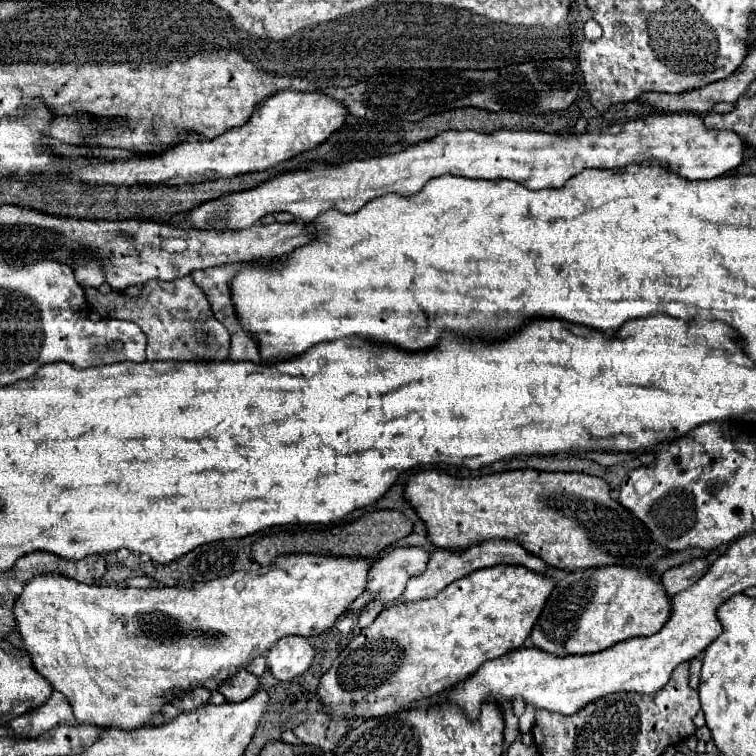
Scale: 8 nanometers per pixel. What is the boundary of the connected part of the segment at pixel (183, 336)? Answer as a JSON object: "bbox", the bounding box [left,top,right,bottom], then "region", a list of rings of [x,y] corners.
{"bbox":[86,276,230,360],"region":[[[190,276],[162,282],[150,280],[142,286],[138,298],[128,298],[122,292],[102,294],[98,288],[86,288],[86,298],[92,312],[106,312],[110,318],[132,320],[148,336],[146,358],[152,360],[226,360],[230,348],[228,330],[214,318],[204,292]]]}

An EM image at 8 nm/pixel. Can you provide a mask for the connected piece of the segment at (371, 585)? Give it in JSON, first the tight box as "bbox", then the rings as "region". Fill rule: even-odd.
{"bbox":[366,548,430,606],"region":[[[394,548],[372,564],[366,590],[374,594],[374,600],[382,600],[384,606],[390,606],[400,598],[408,580],[426,570],[428,560],[430,552],[422,548]]]}

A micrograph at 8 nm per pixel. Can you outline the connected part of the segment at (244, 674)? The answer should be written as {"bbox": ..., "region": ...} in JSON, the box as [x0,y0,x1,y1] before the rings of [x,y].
{"bbox":[218,670,258,702],"region":[[[240,670],[230,680],[218,686],[218,692],[222,692],[228,702],[242,702],[250,698],[256,690],[258,690],[258,678],[248,670]]]}

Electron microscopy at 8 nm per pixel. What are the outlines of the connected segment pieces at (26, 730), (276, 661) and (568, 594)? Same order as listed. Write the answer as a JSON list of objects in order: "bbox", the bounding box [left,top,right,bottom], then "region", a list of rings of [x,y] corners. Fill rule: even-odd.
[{"bbox":[10,692,74,738],"region":[[[52,692],[52,696],[38,708],[14,718],[10,722],[10,728],[16,736],[26,736],[26,738],[36,738],[60,722],[74,722],[72,710],[68,710],[68,702],[64,702],[64,694]]]},{"bbox":[266,636,314,680],"region":[[[284,636],[272,650],[268,650],[266,662],[274,678],[292,680],[300,676],[314,660],[314,648],[302,636]]]},{"bbox":[530,564,672,656],"region":[[[620,564],[574,570],[556,582],[538,622],[534,624],[530,638],[534,646],[538,646],[544,652],[552,652],[556,656],[592,654],[592,652],[602,652],[614,646],[616,642],[622,642],[624,638],[656,634],[670,620],[670,614],[672,614],[672,598],[666,594],[662,582],[656,580],[652,570],[644,568],[640,572],[634,566],[620,566]]]}]

